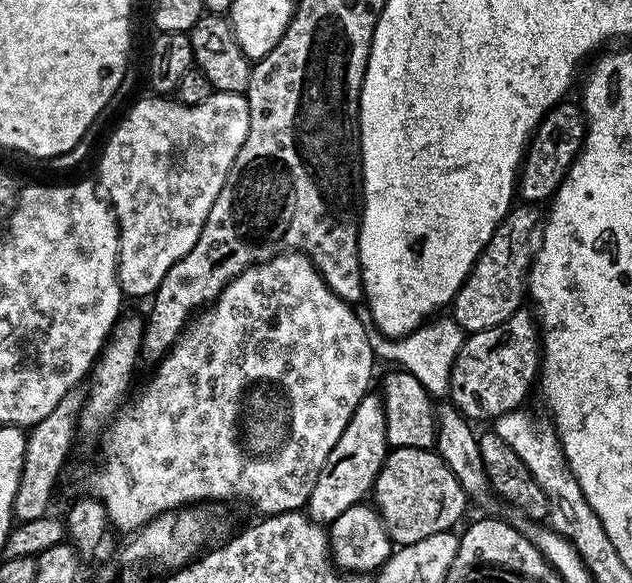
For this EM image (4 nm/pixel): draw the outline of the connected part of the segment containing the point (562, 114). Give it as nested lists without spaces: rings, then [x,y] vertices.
[[[563,100],[558,106],[545,114],[545,118],[537,126],[536,131],[527,147],[527,153],[519,171],[519,181],[516,193],[525,204],[545,204],[550,201],[563,180],[569,174],[571,164],[581,154],[585,144],[585,112],[580,105],[570,100]]]

